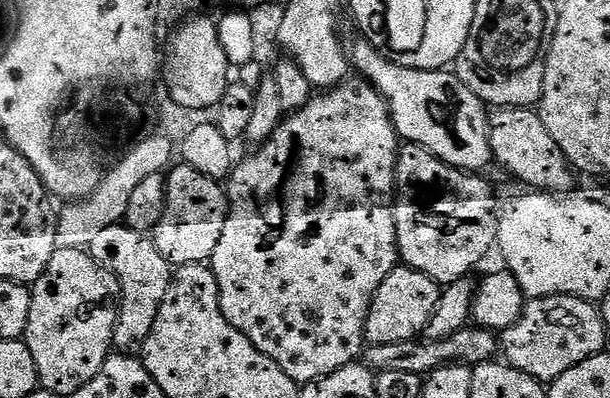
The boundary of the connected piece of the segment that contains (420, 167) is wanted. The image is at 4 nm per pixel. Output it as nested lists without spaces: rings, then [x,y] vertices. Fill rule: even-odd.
[[[406,144],[399,149],[398,165],[396,167],[396,201],[394,204],[394,219],[396,220],[396,236],[398,237],[398,257],[407,266],[414,270],[419,270],[424,276],[428,276],[433,282],[439,284],[449,284],[467,277],[482,262],[482,257],[491,249],[495,249],[498,240],[498,220],[499,215],[494,214],[494,202],[490,199],[490,186],[477,173],[467,173],[465,170],[458,170],[456,167],[449,166],[433,155],[432,152],[425,150],[422,146]]]

